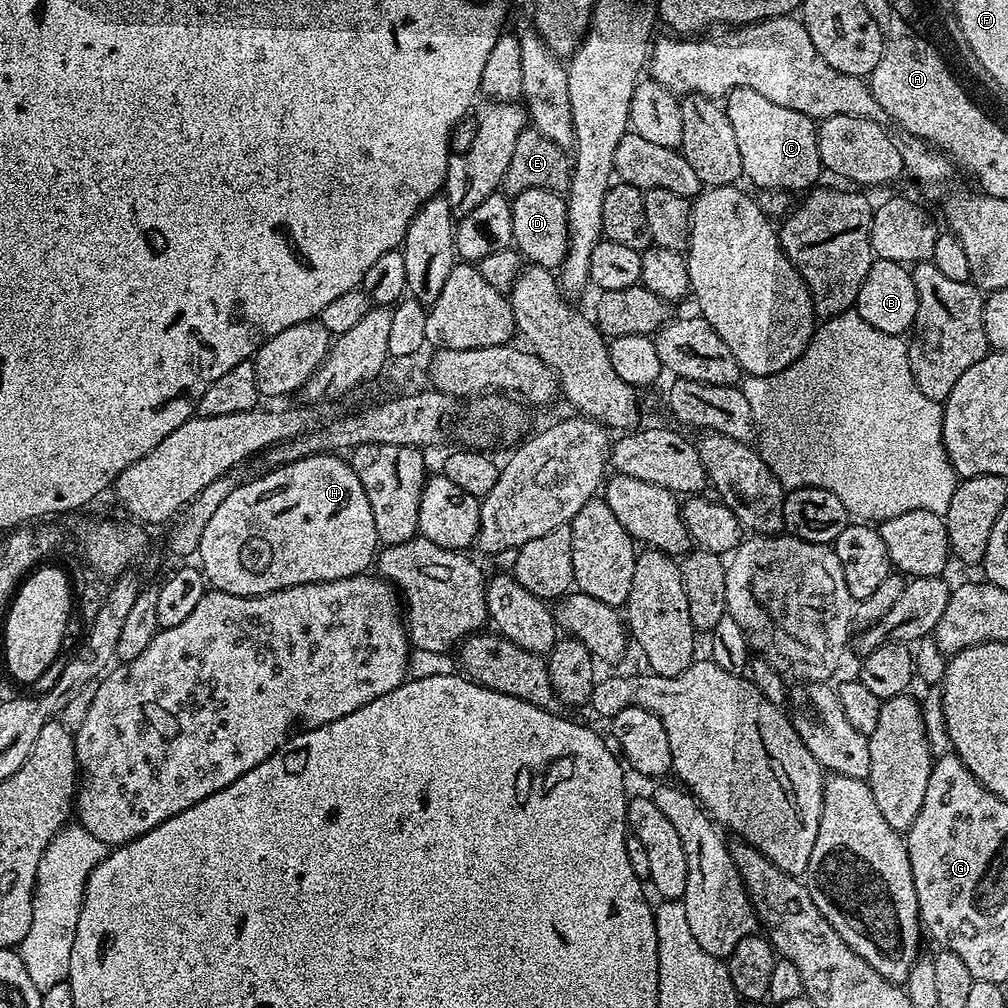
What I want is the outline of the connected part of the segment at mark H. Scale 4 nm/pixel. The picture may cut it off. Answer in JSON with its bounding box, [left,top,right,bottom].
[198,454,380,596]

